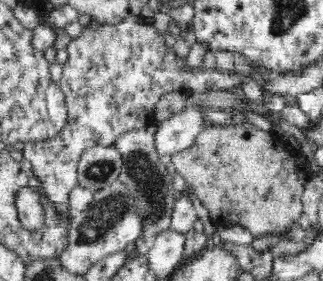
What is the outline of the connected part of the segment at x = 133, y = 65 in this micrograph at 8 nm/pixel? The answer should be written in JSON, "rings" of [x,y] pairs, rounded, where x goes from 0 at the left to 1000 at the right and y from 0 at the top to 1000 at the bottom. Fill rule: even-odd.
{"rings":[[[427,57],[396,60],[365,82],[316,93],[285,60],[276,96],[254,96],[254,117],[223,139],[204,167],[211,210],[198,224],[195,267],[183,310],[201,338],[207,377],[207,434],[170,491],[136,498],[127,509],[74,509],[74,569],[96,587],[99,623],[121,651],[121,673],[146,708],[158,740],[183,772],[211,765],[207,794],[223,794],[217,769],[217,680],[238,665],[238,580],[254,544],[279,523],[337,523],[353,495],[375,473],[427,459],[477,438],[477,381],[486,356],[526,327],[570,327],[579,335],[632,331],[653,320],[740,324],[743,278],[718,253],[678,253],[675,246],[625,246],[619,238],[594,263],[570,256],[573,224],[548,210],[539,178],[511,160],[505,125],[477,96],[446,96],[430,78]]]}

